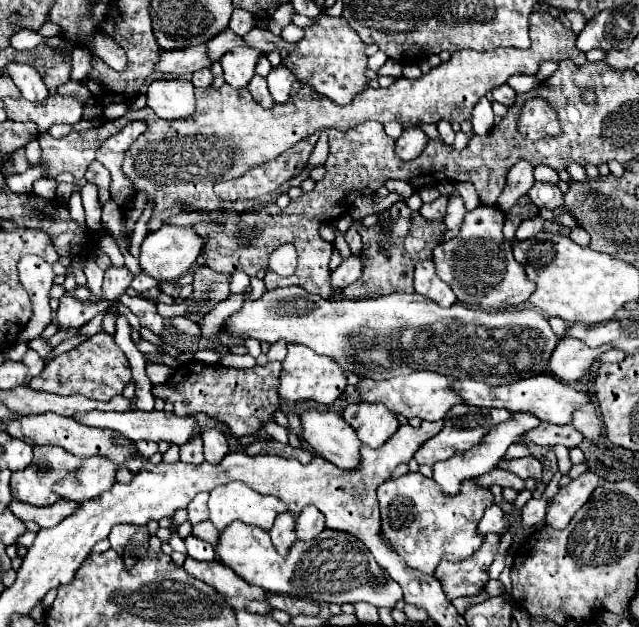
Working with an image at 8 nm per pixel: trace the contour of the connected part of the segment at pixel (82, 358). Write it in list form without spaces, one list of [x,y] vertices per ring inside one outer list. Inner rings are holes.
[[[97,333],[79,347],[53,357],[45,369],[31,379],[29,387],[35,391],[55,393],[55,395],[85,395],[89,399],[97,401],[109,401],[115,395],[123,393],[123,387],[131,379],[129,361],[123,355],[123,351],[115,345],[113,337],[107,333]]]

